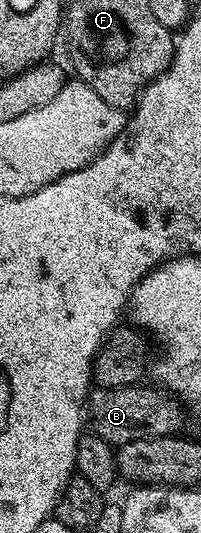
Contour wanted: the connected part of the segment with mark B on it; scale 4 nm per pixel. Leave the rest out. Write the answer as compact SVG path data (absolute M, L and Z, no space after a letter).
M95 387L88 397L88 428L93 435L104 438L104 442L121 446L136 442L140 438L160 438L181 433L184 408L171 393L161 387L142 388Z

